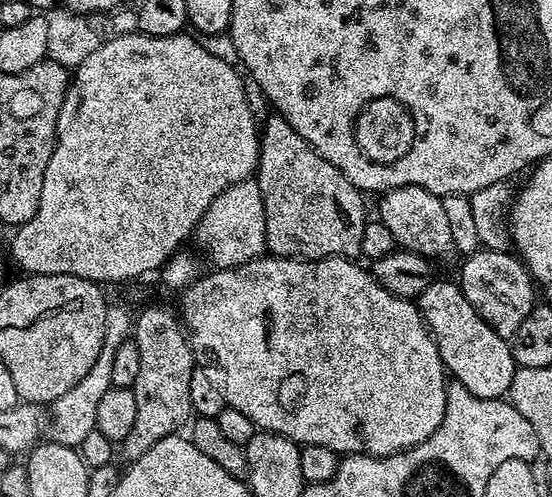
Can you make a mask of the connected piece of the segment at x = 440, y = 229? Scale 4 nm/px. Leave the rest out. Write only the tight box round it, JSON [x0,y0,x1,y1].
[377,186,454,260]

